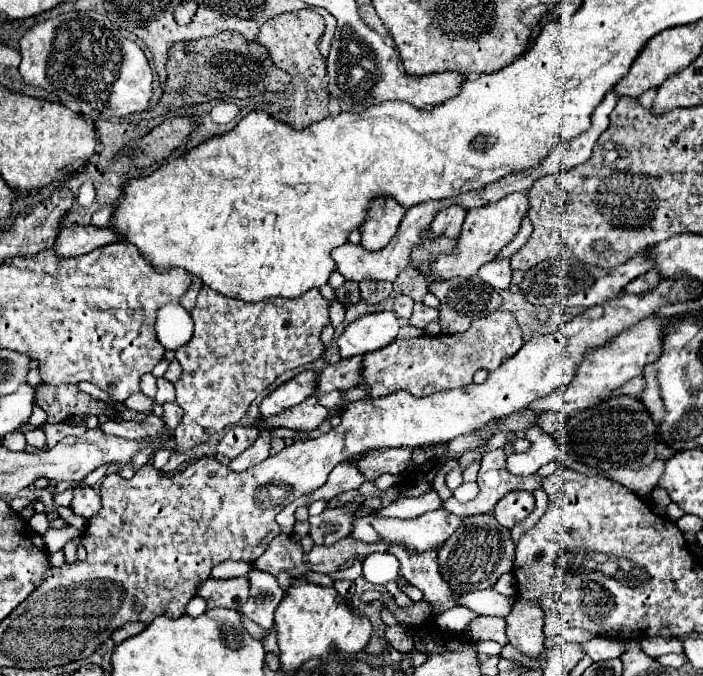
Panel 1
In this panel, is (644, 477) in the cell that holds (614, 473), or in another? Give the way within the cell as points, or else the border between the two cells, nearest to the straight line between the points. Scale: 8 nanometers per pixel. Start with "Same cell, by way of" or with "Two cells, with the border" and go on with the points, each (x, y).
Same cell, by way of (629, 477)

